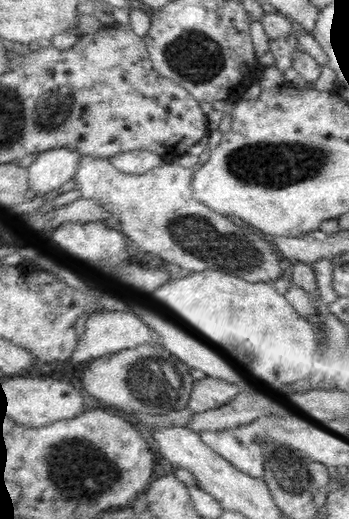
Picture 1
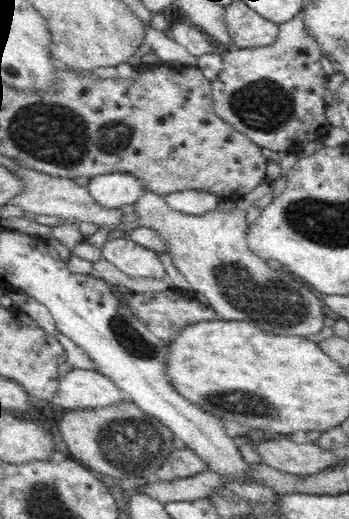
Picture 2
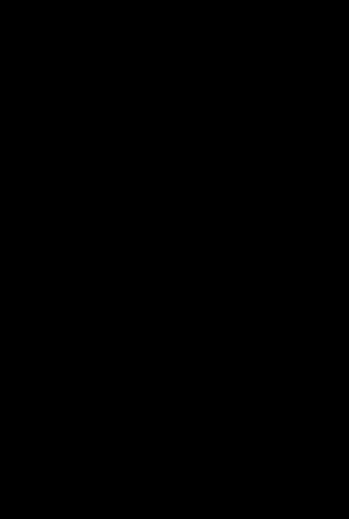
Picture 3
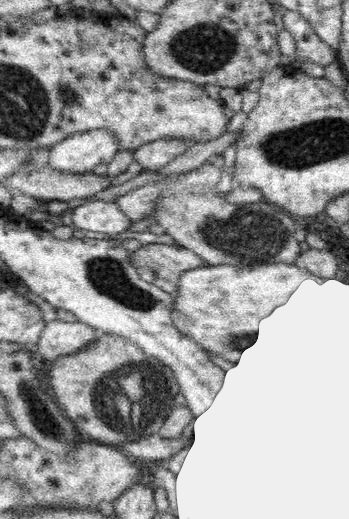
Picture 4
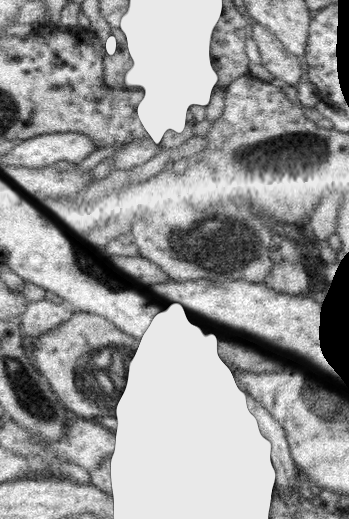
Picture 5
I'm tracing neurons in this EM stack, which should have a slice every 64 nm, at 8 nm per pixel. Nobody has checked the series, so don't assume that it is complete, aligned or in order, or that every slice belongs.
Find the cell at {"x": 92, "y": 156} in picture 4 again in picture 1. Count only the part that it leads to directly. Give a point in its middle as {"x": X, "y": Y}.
{"x": 49, "y": 172}

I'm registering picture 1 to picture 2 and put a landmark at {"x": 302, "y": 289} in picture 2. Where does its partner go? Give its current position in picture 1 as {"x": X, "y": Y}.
{"x": 260, "y": 234}

